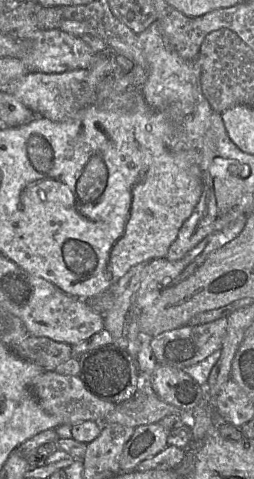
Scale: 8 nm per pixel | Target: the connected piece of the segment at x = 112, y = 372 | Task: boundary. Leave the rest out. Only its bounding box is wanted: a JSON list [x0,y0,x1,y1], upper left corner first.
[80,335,142,404]

